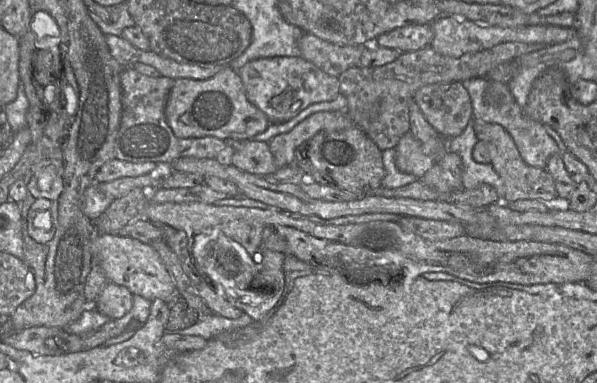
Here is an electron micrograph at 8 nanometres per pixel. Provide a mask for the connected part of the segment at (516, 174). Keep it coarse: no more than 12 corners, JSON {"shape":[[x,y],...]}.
{"shape":[[478,118],[488,145],[504,181],[503,203],[559,198],[546,169],[524,162],[504,127]]}

